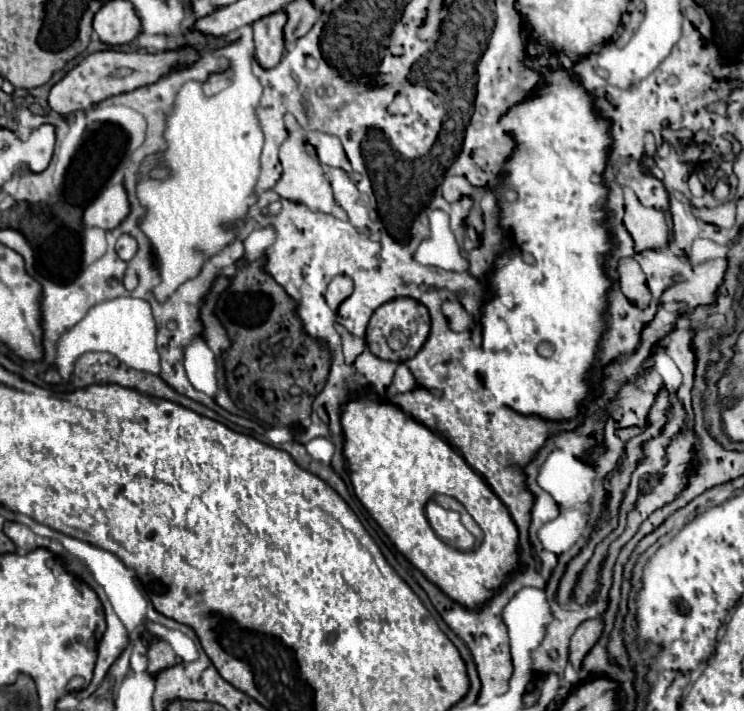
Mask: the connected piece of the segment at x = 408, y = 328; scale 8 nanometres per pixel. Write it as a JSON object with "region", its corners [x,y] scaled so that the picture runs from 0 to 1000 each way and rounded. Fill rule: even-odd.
{"region":[[[532,419],[522,428],[513,428],[497,447],[497,456],[495,456],[495,467],[492,467],[492,484],[497,489],[500,498],[505,498],[508,504],[516,504],[516,506],[527,506],[527,509],[540,509],[540,506],[548,506],[554,504],[565,487],[570,484],[573,473],[575,473],[575,459],[578,459],[578,450],[575,450],[575,439],[573,433],[562,430],[559,422],[554,419]],[[530,467],[538,467],[543,473],[546,481],[538,484],[538,489],[530,489],[527,484],[522,484],[524,473]]]}

